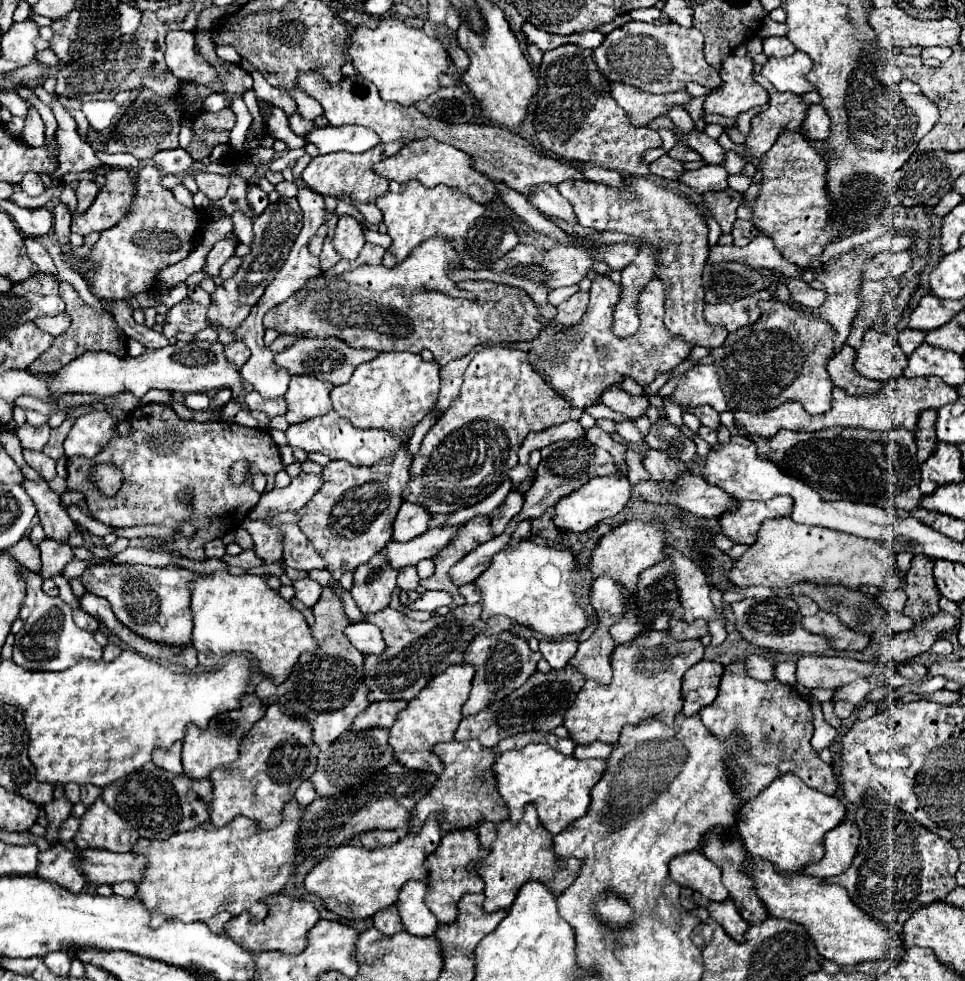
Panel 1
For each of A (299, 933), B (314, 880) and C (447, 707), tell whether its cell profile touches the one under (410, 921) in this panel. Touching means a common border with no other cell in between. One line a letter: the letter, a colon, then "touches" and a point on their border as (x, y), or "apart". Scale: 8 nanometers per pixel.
A: apart
B: touches (406, 883)
C: apart

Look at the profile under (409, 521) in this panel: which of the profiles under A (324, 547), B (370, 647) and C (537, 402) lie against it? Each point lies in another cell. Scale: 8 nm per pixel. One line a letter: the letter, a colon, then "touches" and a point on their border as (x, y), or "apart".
A: touches (395, 519)
B: apart
C: touches (419, 505)

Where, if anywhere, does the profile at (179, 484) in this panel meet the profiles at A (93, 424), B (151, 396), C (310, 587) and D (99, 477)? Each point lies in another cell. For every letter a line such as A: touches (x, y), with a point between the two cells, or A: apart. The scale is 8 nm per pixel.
A: touches (94, 455)
B: touches (156, 403)
C: apart
D: touches (98, 488)

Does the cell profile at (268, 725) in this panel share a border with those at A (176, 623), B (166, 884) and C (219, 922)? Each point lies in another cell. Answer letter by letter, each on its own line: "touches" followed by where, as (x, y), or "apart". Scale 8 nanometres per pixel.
A: apart
B: touches (254, 820)
C: apart

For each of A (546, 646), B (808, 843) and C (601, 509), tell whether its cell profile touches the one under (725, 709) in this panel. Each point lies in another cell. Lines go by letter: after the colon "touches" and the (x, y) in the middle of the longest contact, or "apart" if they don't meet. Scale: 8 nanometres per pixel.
A: apart
B: touches (797, 777)
C: apart

